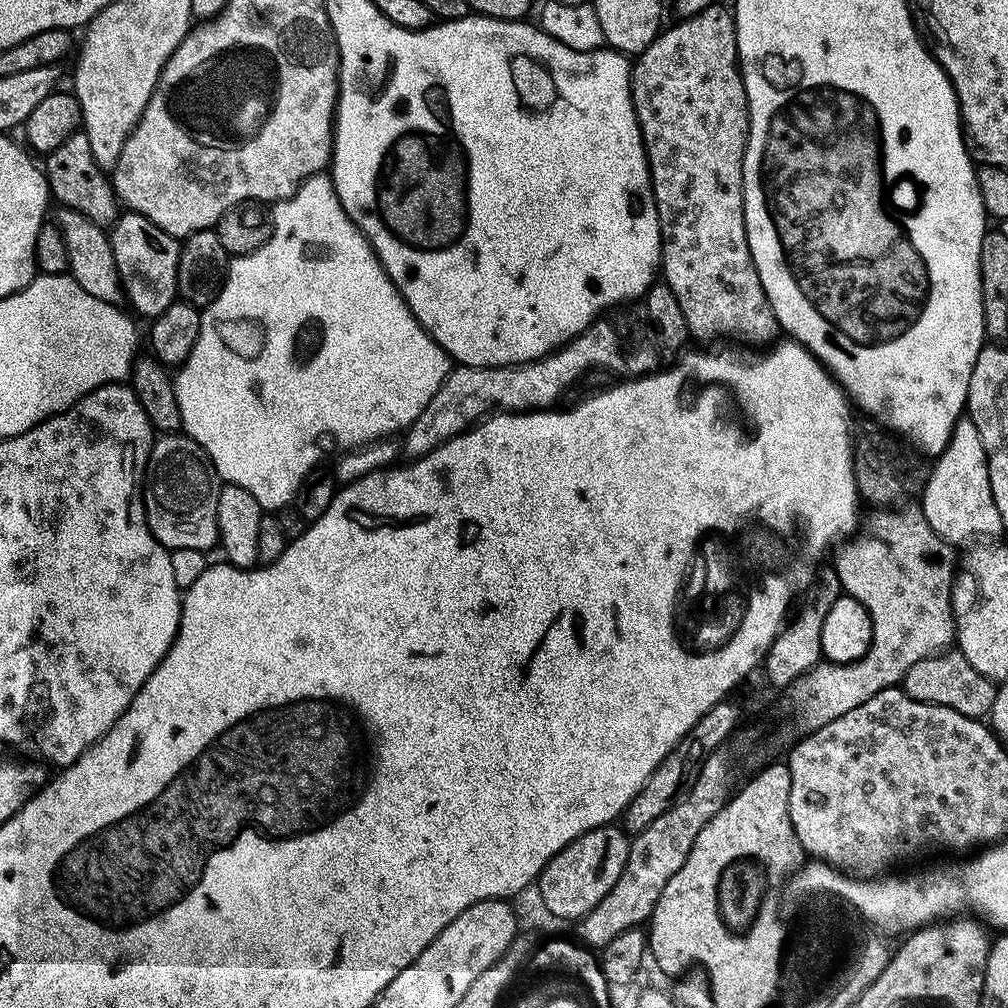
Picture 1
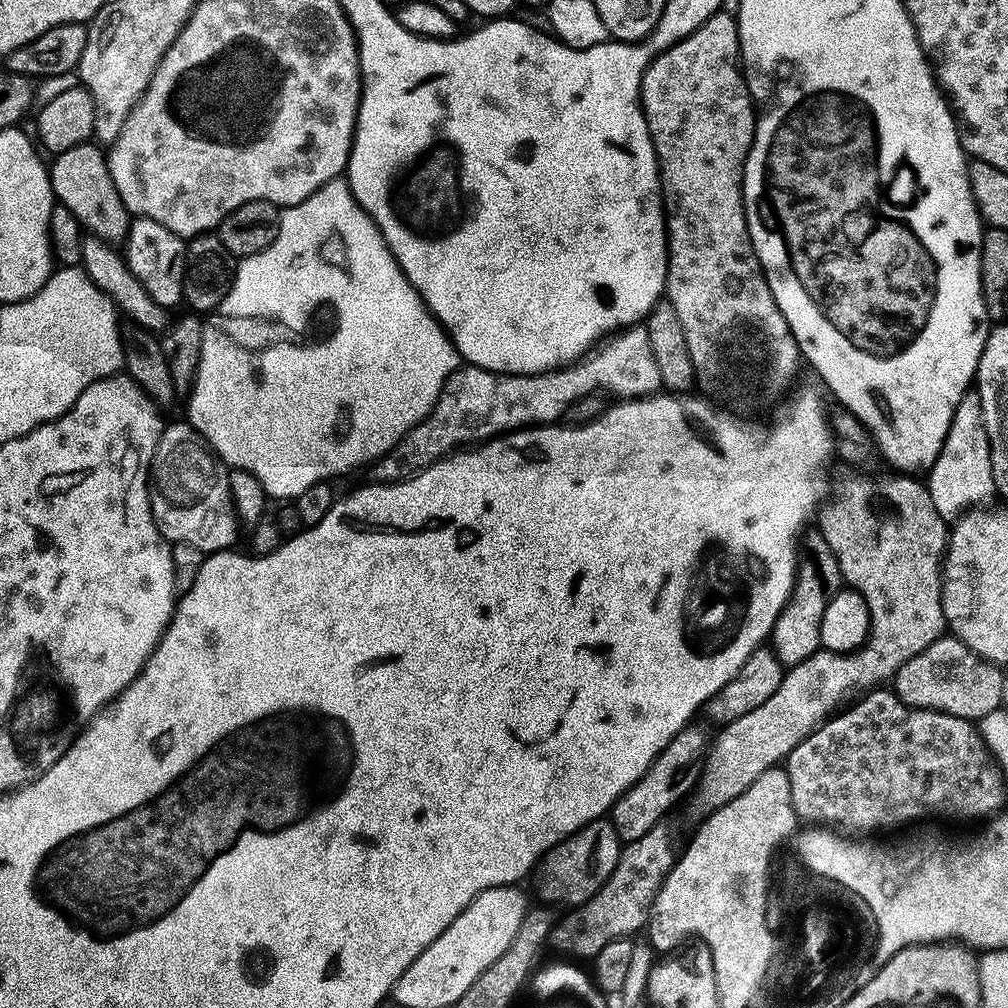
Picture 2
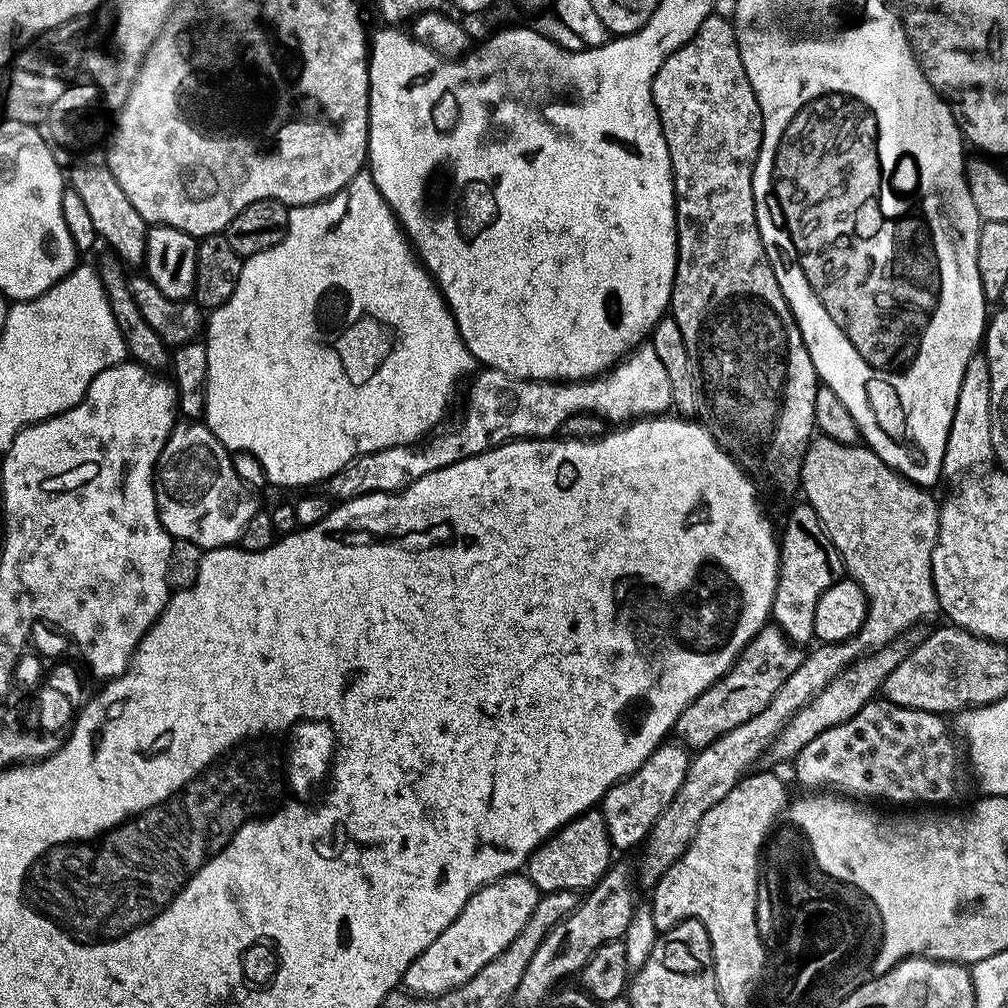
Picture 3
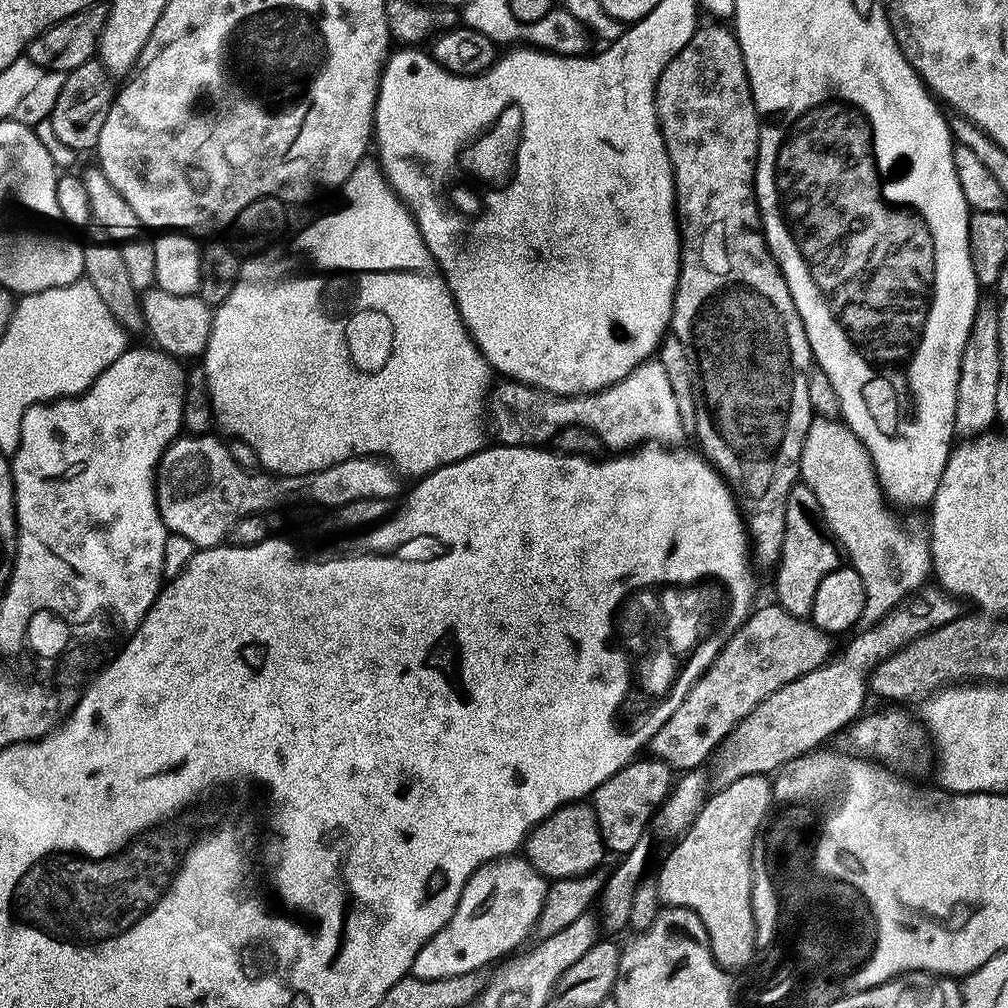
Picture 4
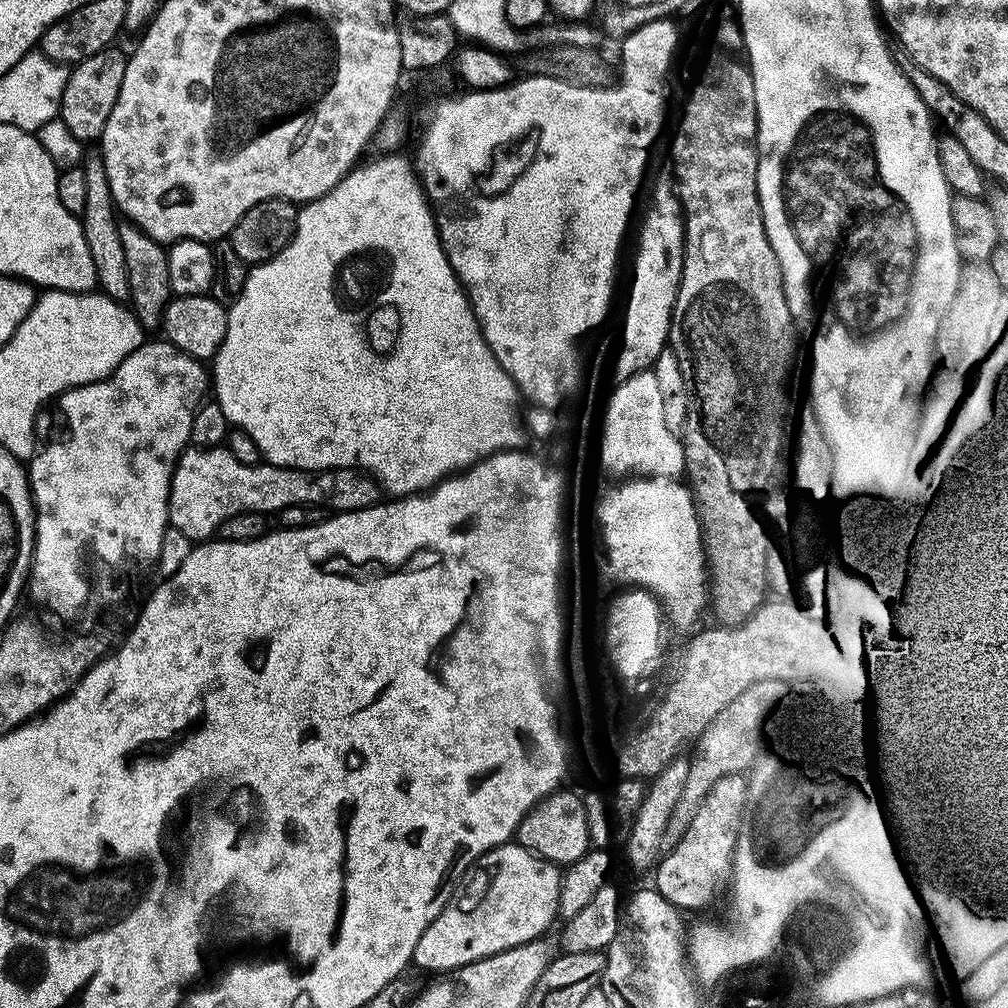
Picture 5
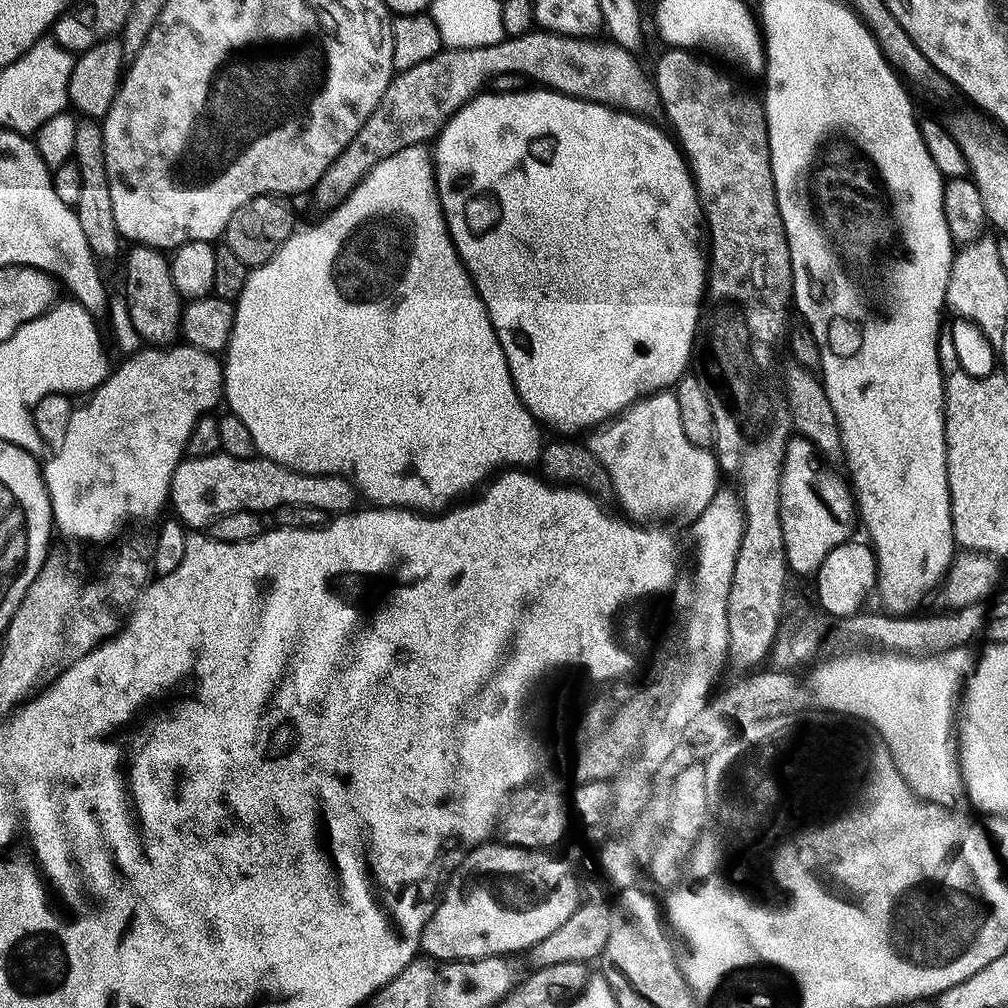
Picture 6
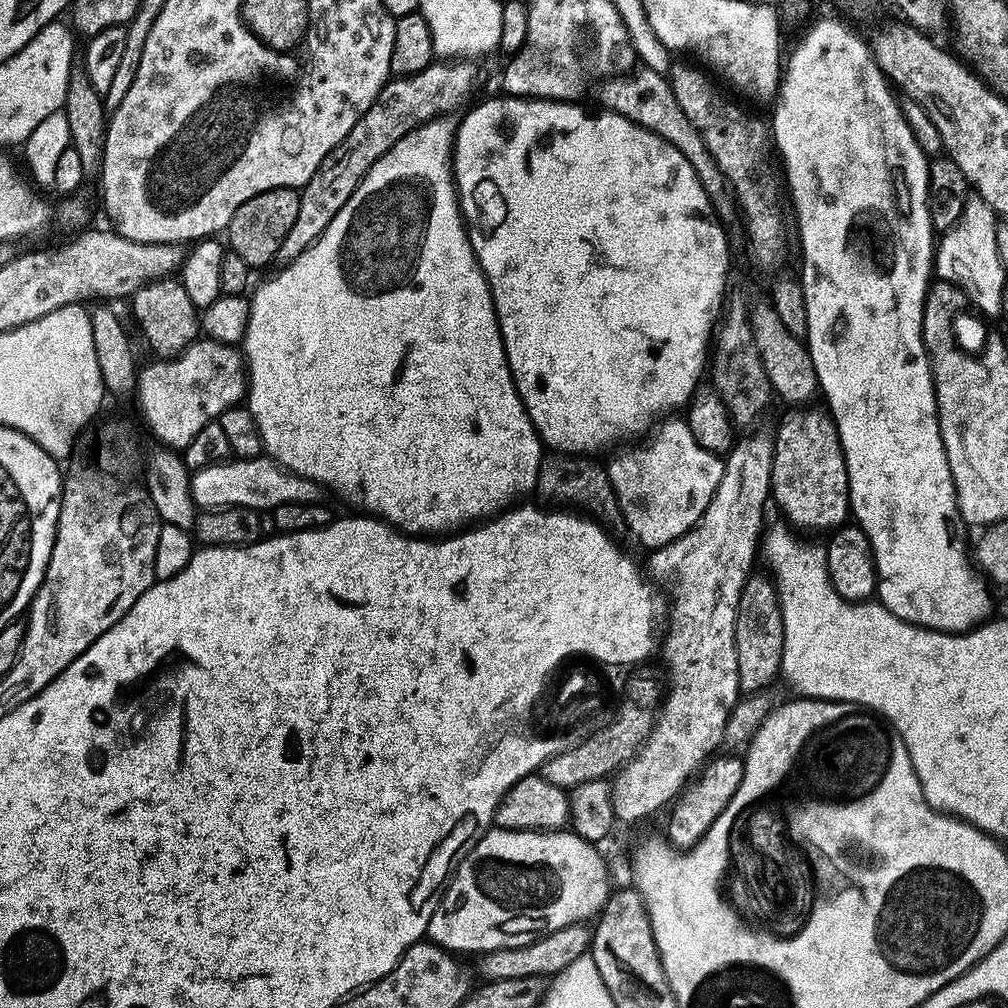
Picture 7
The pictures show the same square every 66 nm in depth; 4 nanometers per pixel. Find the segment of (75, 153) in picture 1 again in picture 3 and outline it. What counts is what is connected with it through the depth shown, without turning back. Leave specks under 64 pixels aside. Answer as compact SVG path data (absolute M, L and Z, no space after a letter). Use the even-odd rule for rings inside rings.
M88 150L83 154L77 155L80 157L73 162L72 176L70 172L71 191L76 192L82 202L82 206L86 206L86 214L90 214L90 222L94 224L97 237L99 237L101 241L105 240L105 242L112 247L109 249L111 249L115 255L119 256L125 265L143 265L149 225L142 218L142 214L138 214L138 210L134 210L134 206L130 206L130 198L126 198L126 194L122 194L122 186L118 186L118 178L114 178L114 174L110 170L107 155L105 155L103 151L92 151L96 150Z

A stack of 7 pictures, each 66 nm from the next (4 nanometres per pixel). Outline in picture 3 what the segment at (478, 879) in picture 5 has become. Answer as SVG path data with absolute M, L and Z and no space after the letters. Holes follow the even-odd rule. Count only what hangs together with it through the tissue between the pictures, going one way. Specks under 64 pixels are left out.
M513 874L503 876L489 884L483 884L475 894L462 906L458 918L410 962L402 981L403 987L413 996L441 996L458 986L462 986L486 962L498 958L514 938L518 938L518 930L526 926L530 914L534 914L534 906L538 906L541 893L528 880L527 875Z

